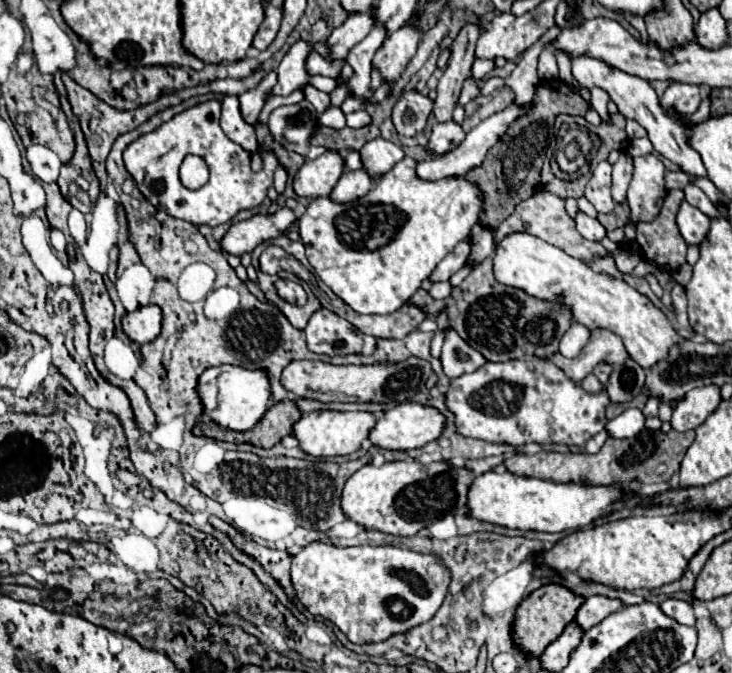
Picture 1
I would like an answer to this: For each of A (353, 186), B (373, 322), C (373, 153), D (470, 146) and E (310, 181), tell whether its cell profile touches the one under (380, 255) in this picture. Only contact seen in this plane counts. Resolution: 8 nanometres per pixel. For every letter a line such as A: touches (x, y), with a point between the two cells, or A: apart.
A: touches (351, 200)
B: touches (369, 313)
C: touches (390, 170)
D: touches (434, 179)
E: touches (321, 197)

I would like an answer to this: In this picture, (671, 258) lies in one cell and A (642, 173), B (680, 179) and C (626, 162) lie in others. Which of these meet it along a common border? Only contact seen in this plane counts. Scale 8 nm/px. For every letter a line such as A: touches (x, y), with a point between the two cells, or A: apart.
A: touches (658, 213)
B: touches (676, 188)
C: apart

